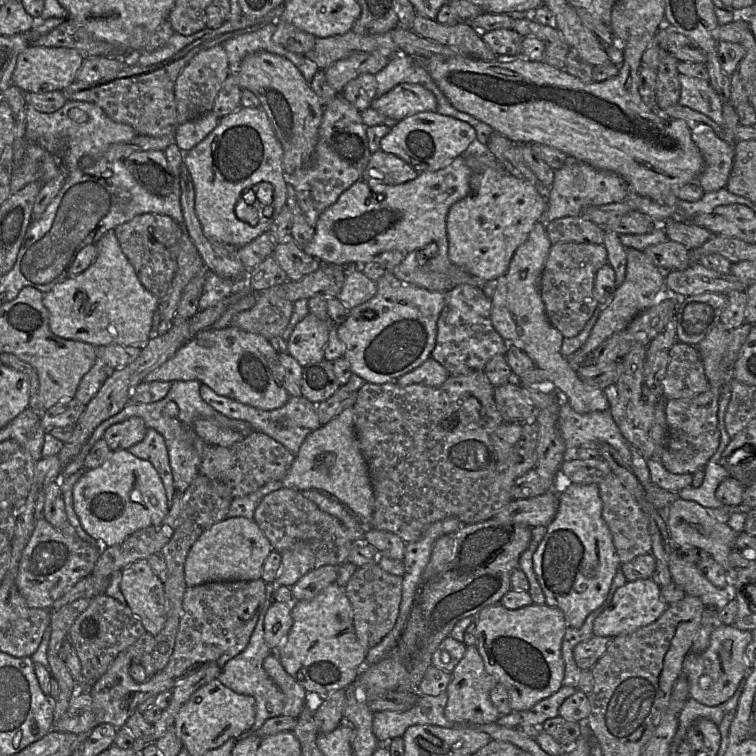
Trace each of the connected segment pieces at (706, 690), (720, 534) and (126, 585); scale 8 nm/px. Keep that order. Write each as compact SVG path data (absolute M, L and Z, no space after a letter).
M722 624L711 634L710 644L704 652L689 652L683 661L682 673L689 683L690 698L707 706L717 706L729 700L749 672L745 651L751 640L751 631Z
M678 497L667 510L667 527L676 547L695 547L706 551L724 569L734 571L730 568L729 556L734 550L737 533L727 523L719 522L707 508Z
M145 559L121 571L120 590L127 606L140 619L144 628L156 636L166 621L164 583Z

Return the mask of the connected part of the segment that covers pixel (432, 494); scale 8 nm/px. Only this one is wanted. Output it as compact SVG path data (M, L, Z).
M484 370L449 376L439 387L366 382L357 391L353 408L358 446L374 494L372 528L392 532L405 543L417 541L432 523L464 513L474 495L474 484L496 467L491 436L504 421L496 406L494 386Z

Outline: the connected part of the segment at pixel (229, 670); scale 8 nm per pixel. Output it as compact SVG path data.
M266 583L265 602L248 645L241 653L228 660L222 666L222 671L217 678L223 685L230 688L234 692L250 695L255 698L255 722L250 732L258 730L267 719L282 715L285 704L285 696L283 692L273 682L263 668L264 659L270 654L274 653L274 651L267 645L264 638L264 618L268 608L274 602L272 596L276 587L278 587L276 583Z

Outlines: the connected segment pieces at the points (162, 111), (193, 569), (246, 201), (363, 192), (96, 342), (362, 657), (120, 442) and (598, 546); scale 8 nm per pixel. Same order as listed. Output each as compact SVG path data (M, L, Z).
M284 4L273 9L262 18L248 18L225 21L220 27L211 29L201 38L191 42L170 59L155 65L134 66L119 73L119 78L103 83L84 83L74 81L62 92L68 101L86 101L99 106L115 122L130 125L138 135L160 137L175 134L177 108L175 103L175 83L185 65L199 51L221 45L224 41L239 35L251 33L269 24L277 24L284 10Z
M244 517L227 518L214 524L195 541L185 565L188 587L216 581L252 581L262 578L263 564L273 551L269 540L254 520Z
M268 182L253 186L242 195L237 205L237 216L252 226L258 224L262 218L272 216L273 195L273 186Z
M475 142L447 167L435 172L419 173L416 179L407 183L398 185L377 183L370 186L366 180L361 179L344 191L337 201L319 216L314 228L314 236L302 250L309 256L318 259L321 264L362 266L382 252L396 250L405 255L412 251L421 250L430 243L435 243L438 252L434 257L428 259L428 268L433 271L446 271L452 264L448 258L446 232L446 219L450 207L468 195L470 178L475 172L501 167L500 162L486 144L482 145Z
M114 231L107 232L96 245L97 256L88 269L75 277L68 277L43 294L43 305L49 312L50 329L55 336L92 346L144 346L150 339L153 314L158 309L160 299L141 284L133 266L122 252Z
M330 584L315 597L293 601L292 627L276 653L285 671L297 680L307 692L317 693L321 699L336 690L346 689L355 681L366 663L366 649L359 642L353 624L353 611L345 587Z
M131 417L123 422L109 427L104 433L104 439L111 452L127 450L140 443L147 432L144 420Z
M571 483L565 491L559 493L558 498L557 513L547 525L547 531L533 554L533 568L546 598L545 604L559 608L567 626L581 628L588 615L606 602L613 578L622 563L603 519L603 503L598 485Z

